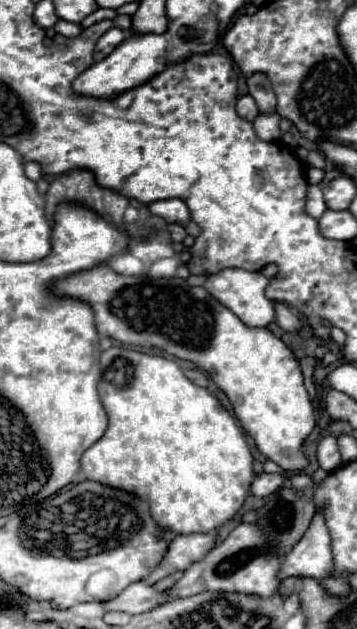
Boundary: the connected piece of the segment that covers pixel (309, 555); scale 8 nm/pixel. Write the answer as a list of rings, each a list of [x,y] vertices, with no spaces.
[[[320,506],[300,538],[300,542],[286,554],[280,578],[288,578],[294,574],[306,574],[310,578],[324,580],[336,574],[332,550],[330,550],[330,534],[324,524],[324,508]]]

